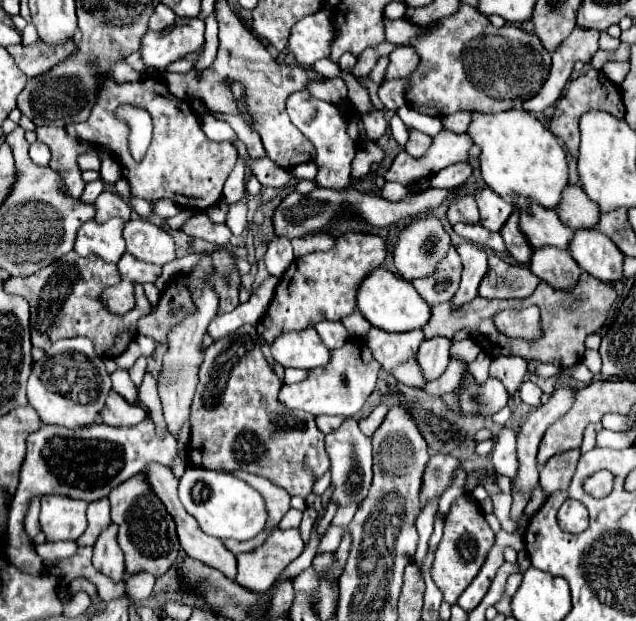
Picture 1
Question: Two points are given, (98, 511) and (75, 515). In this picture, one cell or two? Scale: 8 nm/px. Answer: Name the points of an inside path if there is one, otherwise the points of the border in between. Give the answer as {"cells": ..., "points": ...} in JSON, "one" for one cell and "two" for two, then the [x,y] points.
{"cells":"two","points":[[79,542],[80,537],[83,535],[83,532],[85,532],[88,526],[88,520],[86,517],[88,503]]}

